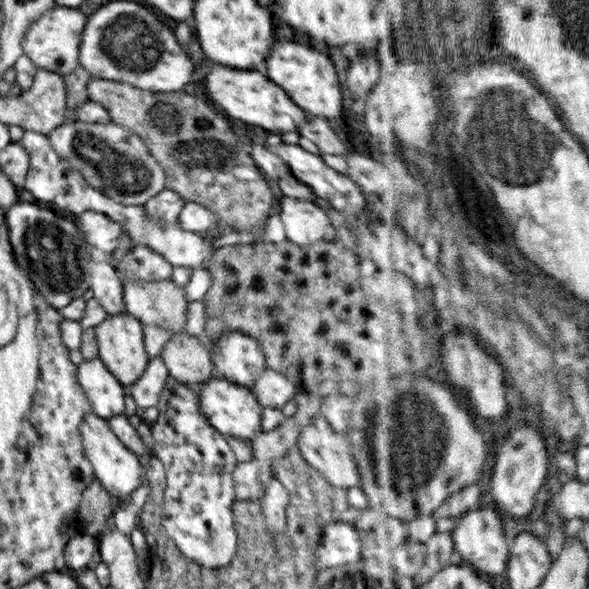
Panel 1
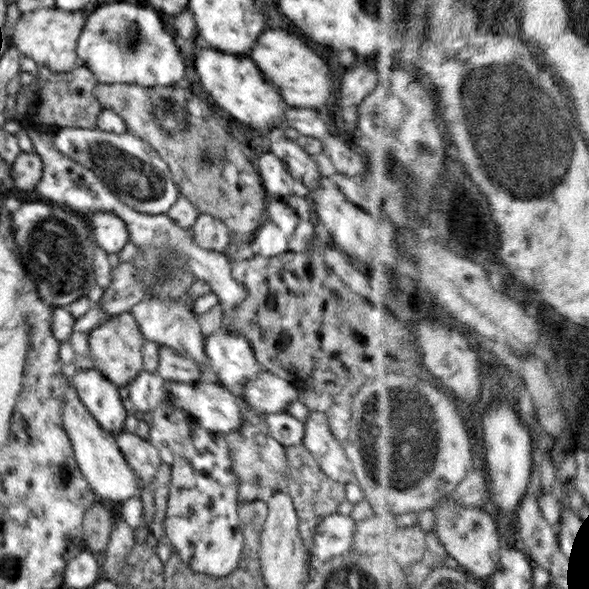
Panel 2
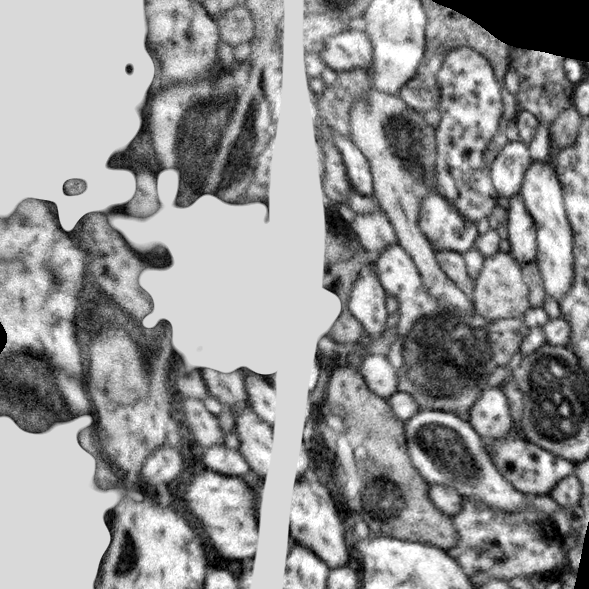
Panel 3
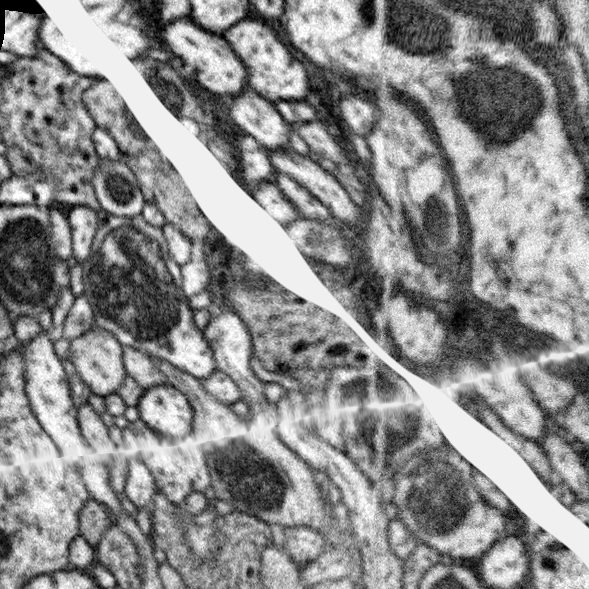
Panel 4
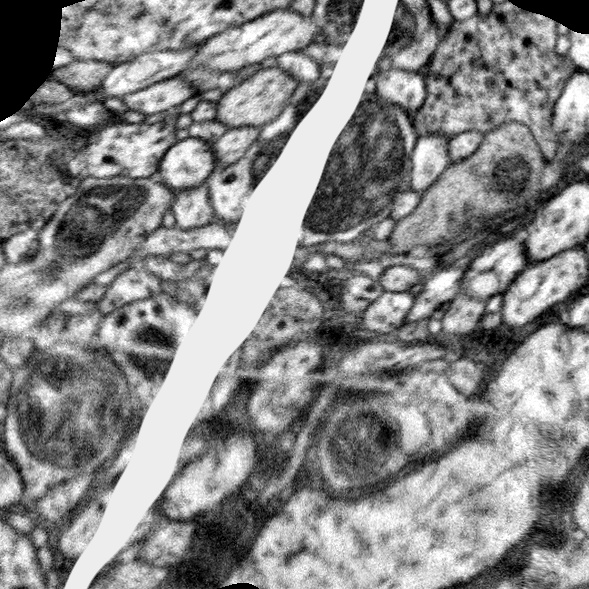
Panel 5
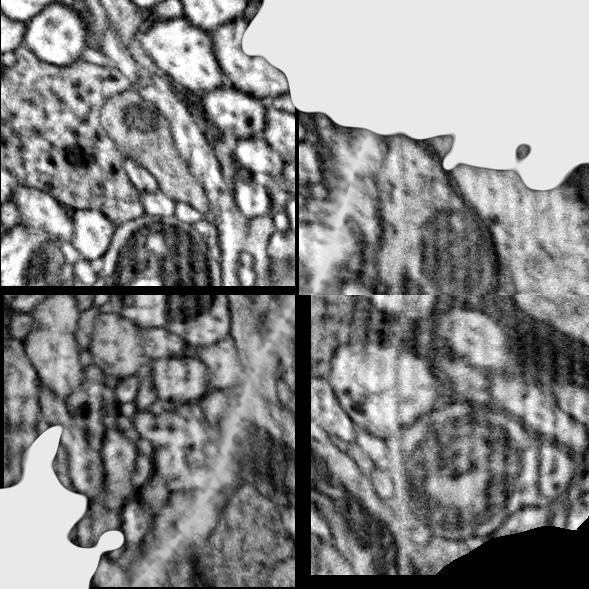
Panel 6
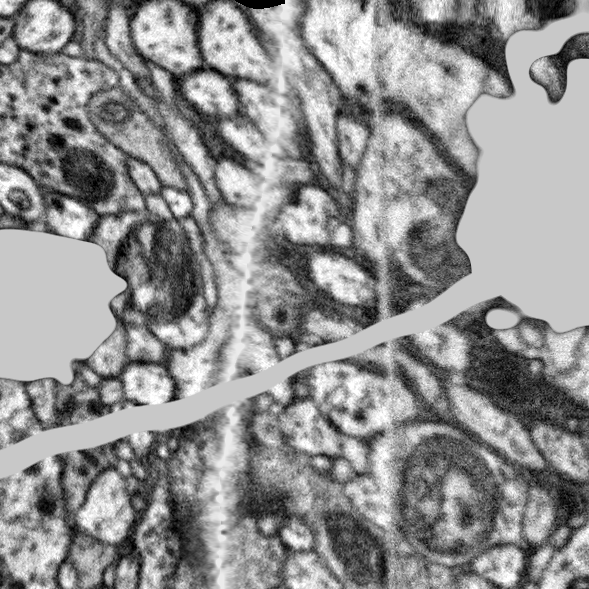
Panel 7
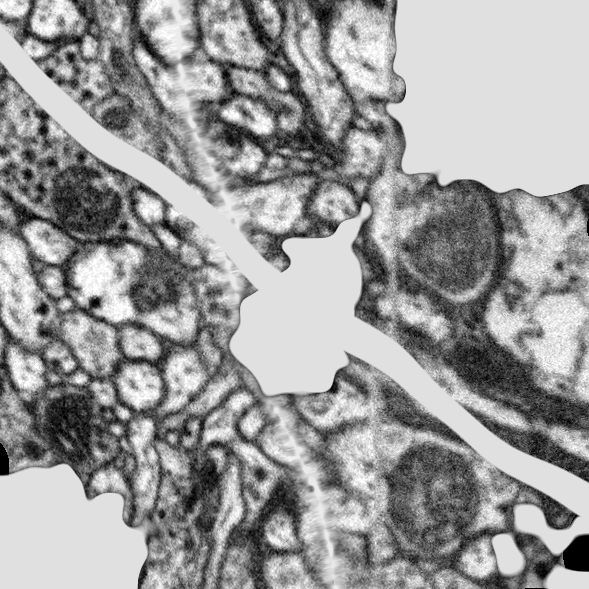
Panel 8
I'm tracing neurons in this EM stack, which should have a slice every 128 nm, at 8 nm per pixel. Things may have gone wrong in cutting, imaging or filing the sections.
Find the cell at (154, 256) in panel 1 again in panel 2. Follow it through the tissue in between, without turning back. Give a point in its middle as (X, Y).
(124, 293)

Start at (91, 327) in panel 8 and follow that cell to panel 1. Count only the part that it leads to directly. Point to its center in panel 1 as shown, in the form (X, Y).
(120, 343)

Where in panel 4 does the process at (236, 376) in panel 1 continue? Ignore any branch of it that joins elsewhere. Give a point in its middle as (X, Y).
(133, 290)

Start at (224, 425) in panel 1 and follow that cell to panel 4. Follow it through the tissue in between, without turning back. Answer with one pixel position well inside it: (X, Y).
(166, 410)

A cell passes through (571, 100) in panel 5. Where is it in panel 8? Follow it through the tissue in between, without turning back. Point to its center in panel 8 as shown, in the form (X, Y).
(56, 17)

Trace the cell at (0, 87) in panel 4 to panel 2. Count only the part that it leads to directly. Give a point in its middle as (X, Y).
(69, 100)

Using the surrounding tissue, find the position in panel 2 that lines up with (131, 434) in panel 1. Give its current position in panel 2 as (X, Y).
(129, 440)

